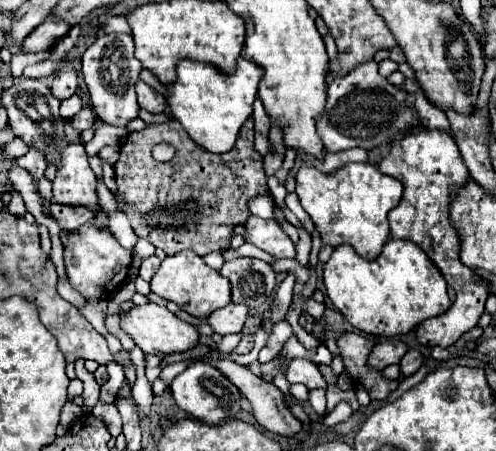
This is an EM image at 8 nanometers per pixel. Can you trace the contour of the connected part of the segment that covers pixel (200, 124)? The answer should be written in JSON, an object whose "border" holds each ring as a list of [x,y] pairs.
{"border":[[[243,57],[239,59],[233,75],[223,75],[207,63],[183,59],[177,65],[177,81],[167,89],[171,115],[183,125],[199,147],[211,153],[227,153],[235,147],[243,123],[253,115],[253,101],[257,97],[261,77],[263,69]]]}

